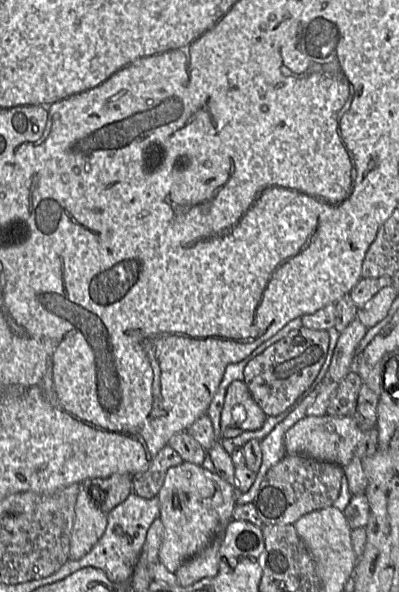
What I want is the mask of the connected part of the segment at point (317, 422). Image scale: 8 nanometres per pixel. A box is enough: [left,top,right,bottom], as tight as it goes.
[284,416,364,468]

